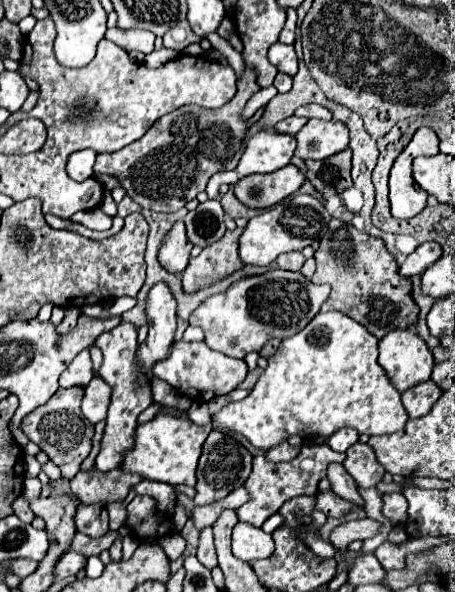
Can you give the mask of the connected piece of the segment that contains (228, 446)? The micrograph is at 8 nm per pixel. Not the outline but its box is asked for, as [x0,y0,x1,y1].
[194,429,252,505]

